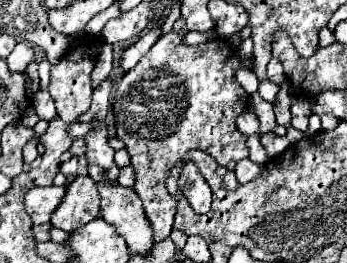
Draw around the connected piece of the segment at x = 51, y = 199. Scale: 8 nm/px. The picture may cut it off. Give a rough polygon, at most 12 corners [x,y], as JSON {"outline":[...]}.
{"outline":[[35,187],[25,195],[33,223],[49,223],[67,187]]}

